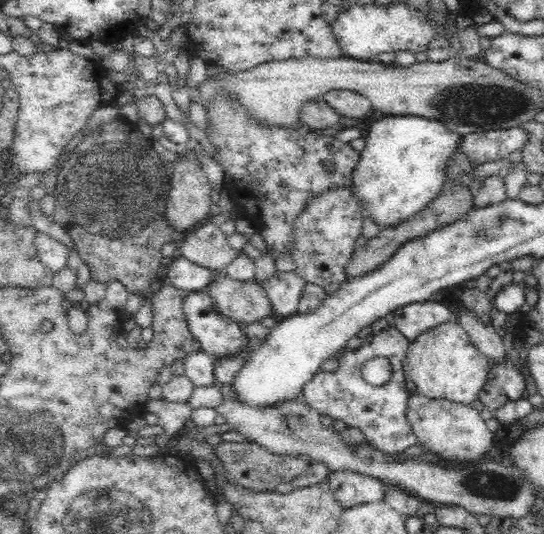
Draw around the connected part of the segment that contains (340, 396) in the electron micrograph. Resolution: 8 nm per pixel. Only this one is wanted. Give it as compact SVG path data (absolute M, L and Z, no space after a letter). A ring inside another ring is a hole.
M388 325L370 343L337 353L338 369L334 372L318 370L304 385L302 397L312 409L322 415L330 415L342 428L360 429L365 441L381 453L389 456L401 454L418 443L406 417L406 404L411 392L405 386L402 364L406 361L408 346L409 339L395 325ZM372 357L385 357L390 362L392 373L384 385L370 385L362 377L362 365Z

